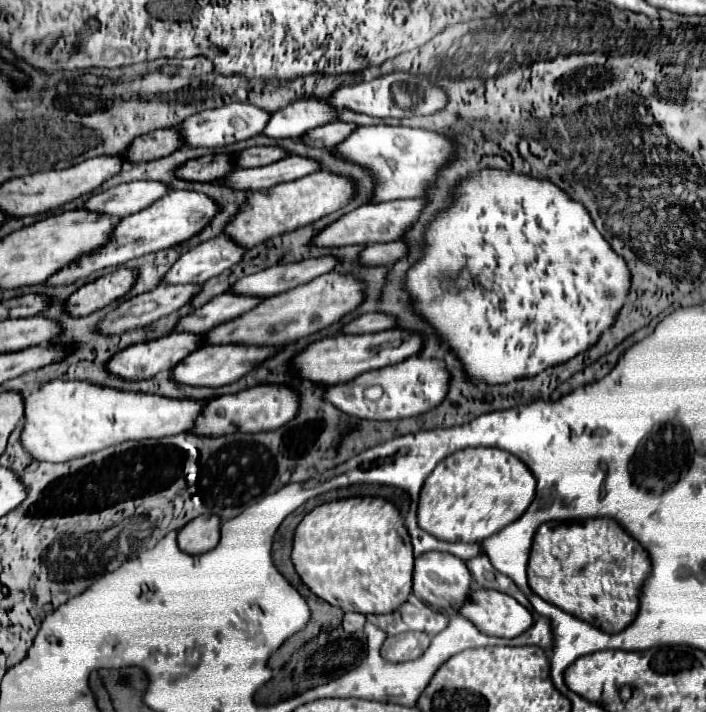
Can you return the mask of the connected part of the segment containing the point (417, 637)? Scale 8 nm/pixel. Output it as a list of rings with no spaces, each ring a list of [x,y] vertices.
[[[403,632],[397,636],[387,636],[381,646],[381,656],[389,662],[413,660],[427,650],[429,642],[431,638],[425,636],[425,632]]]

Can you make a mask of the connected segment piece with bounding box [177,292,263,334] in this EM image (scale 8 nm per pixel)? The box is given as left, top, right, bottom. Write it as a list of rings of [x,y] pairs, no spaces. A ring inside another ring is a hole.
[[[231,292],[215,296],[199,310],[193,310],[189,316],[181,318],[177,324],[177,332],[197,332],[197,334],[209,332],[217,324],[229,318],[233,320],[239,314],[253,310],[261,302],[263,302],[261,296],[245,296],[245,294],[231,294]]]

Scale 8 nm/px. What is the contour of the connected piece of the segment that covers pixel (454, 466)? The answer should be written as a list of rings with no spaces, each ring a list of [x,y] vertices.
[[[465,448],[447,456],[421,488],[417,520],[431,536],[447,542],[483,542],[519,520],[535,498],[537,480],[517,456],[499,448]]]

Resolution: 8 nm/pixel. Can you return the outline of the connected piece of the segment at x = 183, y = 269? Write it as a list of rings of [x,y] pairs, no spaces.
[[[217,236],[185,252],[167,272],[167,284],[201,284],[243,260],[247,248],[241,248],[227,236]]]

